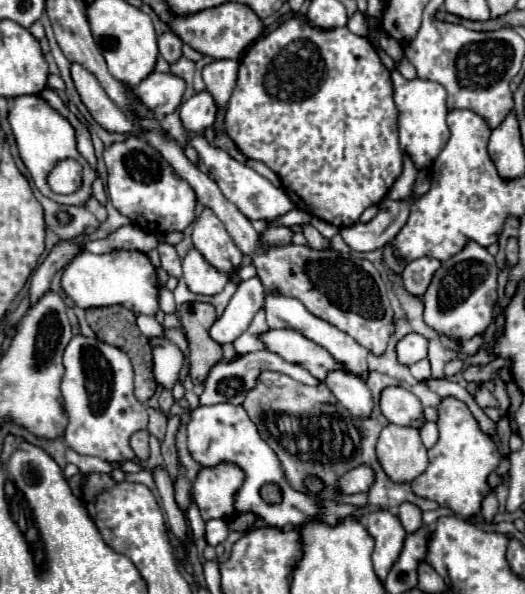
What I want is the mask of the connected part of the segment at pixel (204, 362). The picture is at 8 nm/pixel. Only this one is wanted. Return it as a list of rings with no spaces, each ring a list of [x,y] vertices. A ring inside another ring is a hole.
[[[188,302],[180,306],[180,322],[190,344],[190,378],[192,382],[204,382],[210,368],[222,360],[220,344],[208,334],[216,322],[216,310],[206,302]]]

